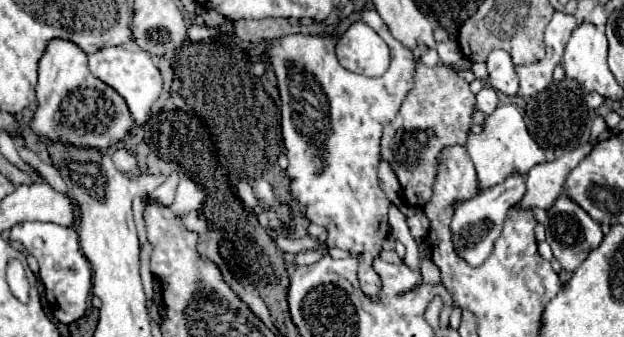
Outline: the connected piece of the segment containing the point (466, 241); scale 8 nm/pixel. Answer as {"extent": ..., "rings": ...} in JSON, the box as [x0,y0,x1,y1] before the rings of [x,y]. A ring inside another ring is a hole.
{"extent":[450,173,526,267],"rings":[[[512,173],[500,185],[484,189],[474,199],[458,205],[450,227],[452,227],[454,245],[456,245],[456,251],[460,253],[460,257],[464,257],[472,267],[480,265],[492,253],[494,241],[500,235],[502,225],[504,225],[504,213],[510,207],[514,207],[524,197],[524,193],[526,193],[526,177],[522,173]]]}

